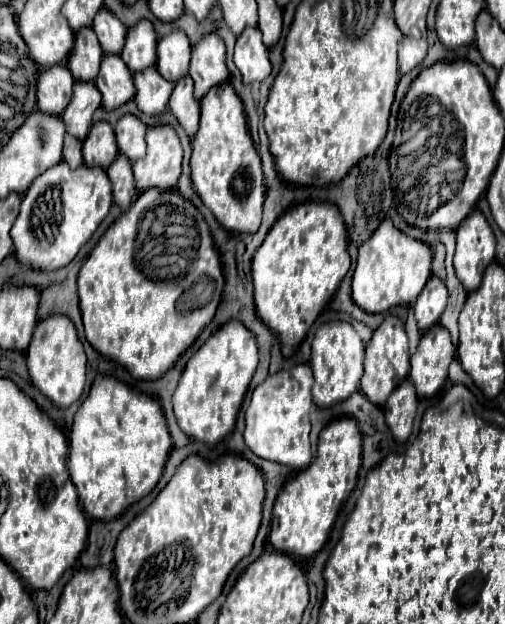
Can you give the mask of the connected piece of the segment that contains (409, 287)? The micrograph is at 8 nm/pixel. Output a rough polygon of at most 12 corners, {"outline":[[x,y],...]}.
{"outline":[[390,219],[358,249],[352,299],[368,313],[410,305],[432,251]]}

